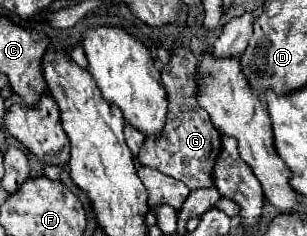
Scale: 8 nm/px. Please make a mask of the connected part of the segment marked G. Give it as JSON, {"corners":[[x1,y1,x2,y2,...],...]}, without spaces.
{"corners":[[171,49,171,63,161,71,163,87,169,97,169,115,163,135,147,137,143,151,139,151,139,163,153,167,173,179,183,181,191,191,201,187,213,187,209,171,221,151,221,135,211,125,209,115,197,103,197,57,189,49]]}

